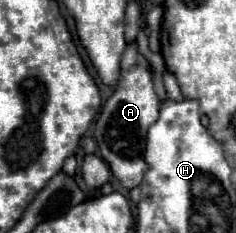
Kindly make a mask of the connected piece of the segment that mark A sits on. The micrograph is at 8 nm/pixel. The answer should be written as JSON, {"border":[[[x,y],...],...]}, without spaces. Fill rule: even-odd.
{"border":[[[135,44],[125,48],[125,54],[121,58],[119,82],[115,86],[113,96],[105,102],[101,116],[95,124],[95,140],[99,144],[101,156],[109,164],[121,186],[127,190],[139,186],[143,174],[149,170],[149,164],[143,158],[145,140],[147,140],[147,130],[157,122],[159,116],[159,100],[153,92],[153,80],[147,66],[149,62],[137,52]]]}

